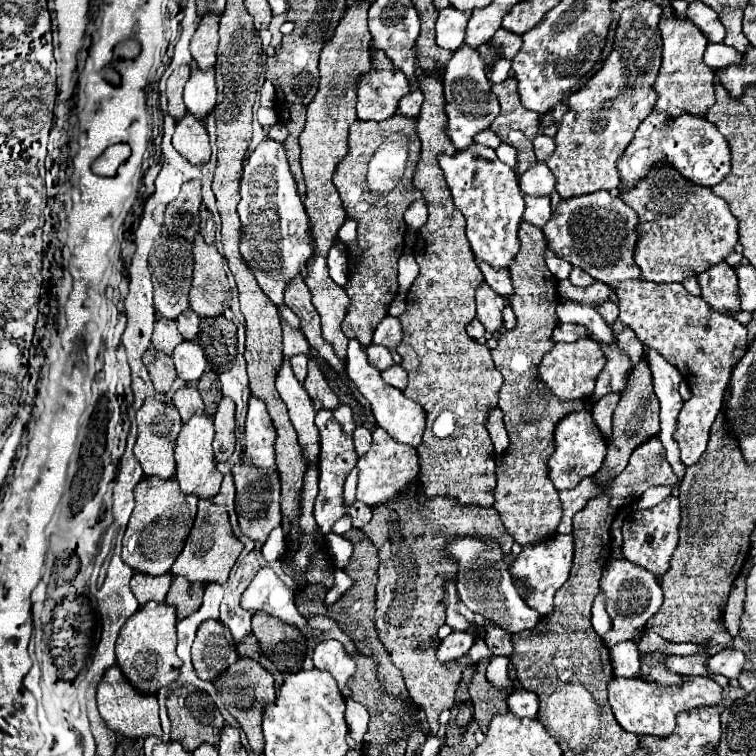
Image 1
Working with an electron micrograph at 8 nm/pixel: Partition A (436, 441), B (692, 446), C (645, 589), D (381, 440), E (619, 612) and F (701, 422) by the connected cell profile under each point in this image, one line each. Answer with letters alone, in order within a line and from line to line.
A
B F
C E
D

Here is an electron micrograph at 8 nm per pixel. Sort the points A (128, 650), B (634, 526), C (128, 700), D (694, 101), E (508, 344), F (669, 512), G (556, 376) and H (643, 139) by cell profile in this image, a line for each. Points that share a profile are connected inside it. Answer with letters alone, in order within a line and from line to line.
A
B F
C
D
E
G
H

